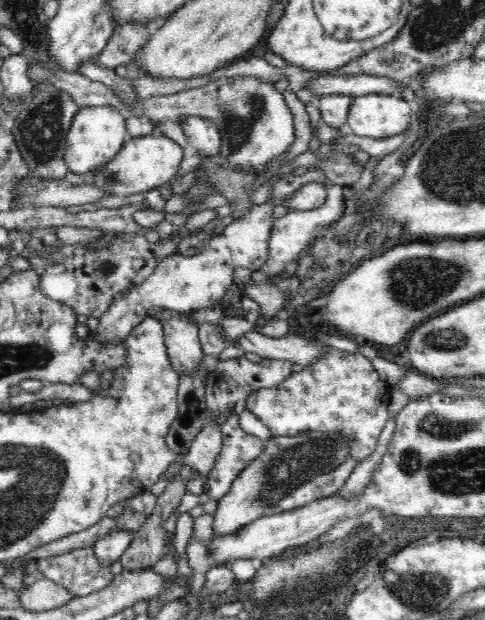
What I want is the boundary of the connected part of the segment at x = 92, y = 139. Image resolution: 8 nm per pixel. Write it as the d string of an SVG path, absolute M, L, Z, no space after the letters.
M110 105L83 106L73 117L63 156L69 171L84 175L84 180L120 151L127 135L126 119Z

